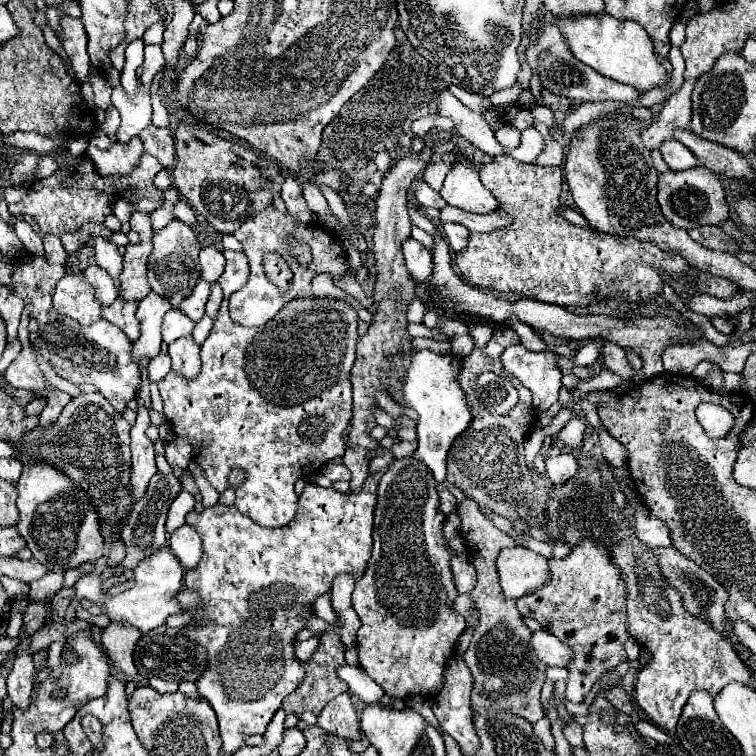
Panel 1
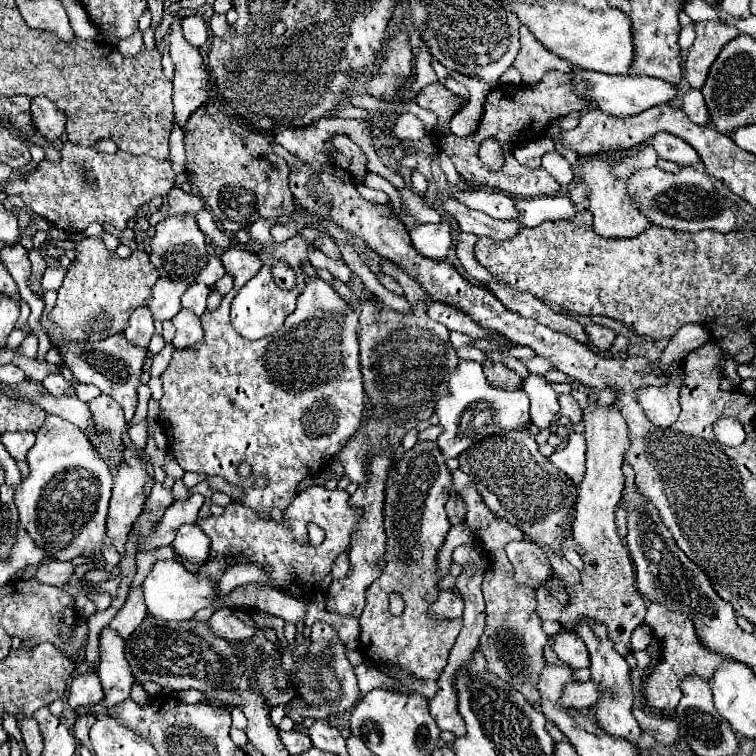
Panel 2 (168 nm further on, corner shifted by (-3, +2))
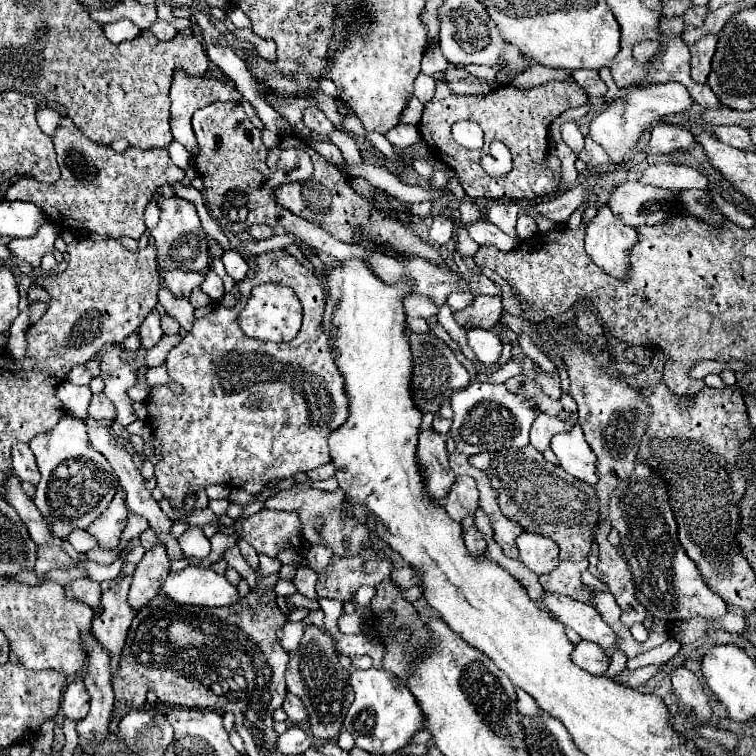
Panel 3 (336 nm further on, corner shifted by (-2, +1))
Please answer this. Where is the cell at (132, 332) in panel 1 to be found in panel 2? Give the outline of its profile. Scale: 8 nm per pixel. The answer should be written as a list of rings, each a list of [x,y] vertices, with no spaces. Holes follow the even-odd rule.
[[[145,306],[135,308],[133,314],[129,316],[127,330],[125,330],[123,334],[127,336],[127,340],[129,340],[131,344],[141,346],[141,348],[147,348],[151,336],[155,334],[155,326],[153,326],[153,316],[151,316],[151,312],[149,312]]]

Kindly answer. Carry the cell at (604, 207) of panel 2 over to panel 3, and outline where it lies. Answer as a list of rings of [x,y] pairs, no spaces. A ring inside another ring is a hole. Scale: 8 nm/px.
[[[602,205],[598,215],[586,227],[586,253],[610,277],[626,279],[630,269],[628,251],[636,243],[636,229],[624,225]]]

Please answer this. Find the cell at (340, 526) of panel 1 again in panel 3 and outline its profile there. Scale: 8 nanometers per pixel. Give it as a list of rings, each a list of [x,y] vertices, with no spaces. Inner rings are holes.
[[[258,511],[250,517],[240,517],[232,525],[240,539],[246,539],[258,553],[276,557],[290,547],[290,537],[300,535],[298,515],[288,511]]]

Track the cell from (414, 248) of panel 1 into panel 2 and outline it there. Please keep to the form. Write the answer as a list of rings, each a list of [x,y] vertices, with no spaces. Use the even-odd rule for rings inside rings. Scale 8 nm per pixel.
[[[443,220],[439,224],[421,224],[409,232],[413,248],[431,260],[445,260],[451,246],[451,230]]]

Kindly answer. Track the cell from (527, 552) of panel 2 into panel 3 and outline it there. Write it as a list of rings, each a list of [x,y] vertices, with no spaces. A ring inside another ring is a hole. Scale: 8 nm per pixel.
[[[524,531],[516,539],[516,545],[520,551],[522,563],[536,575],[546,575],[546,573],[554,571],[554,567],[558,567],[560,551],[558,551],[558,545],[550,537]]]

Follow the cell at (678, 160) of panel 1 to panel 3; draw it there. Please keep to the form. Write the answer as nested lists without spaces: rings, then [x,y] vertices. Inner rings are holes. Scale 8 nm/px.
[[[658,123],[652,129],[650,137],[650,155],[664,155],[678,149],[690,149],[694,143],[694,135],[686,127],[670,125],[670,123]]]

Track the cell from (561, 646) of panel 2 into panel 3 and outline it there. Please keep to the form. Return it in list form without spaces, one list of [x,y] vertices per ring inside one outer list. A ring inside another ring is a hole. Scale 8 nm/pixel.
[[[582,641],[574,647],[572,661],[574,661],[574,665],[578,665],[580,669],[584,669],[588,673],[602,675],[610,665],[610,655],[606,655],[606,651],[602,651],[596,643]]]

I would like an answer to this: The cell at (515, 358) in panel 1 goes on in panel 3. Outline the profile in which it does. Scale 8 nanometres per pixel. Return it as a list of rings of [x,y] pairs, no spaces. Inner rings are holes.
[[[540,413],[530,431],[530,445],[544,453],[550,449],[550,439],[568,429],[572,429],[572,421],[562,421],[560,417],[548,417],[546,413]]]

